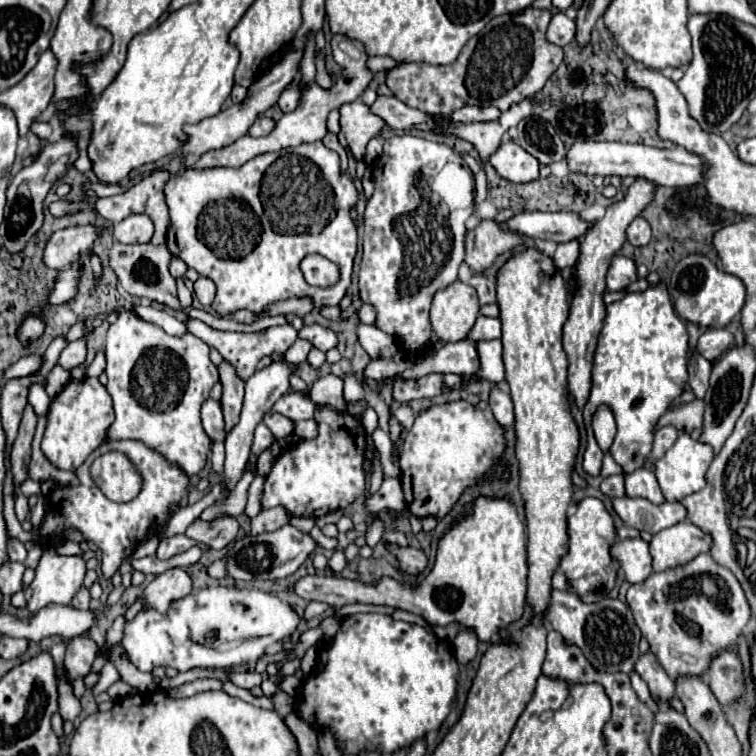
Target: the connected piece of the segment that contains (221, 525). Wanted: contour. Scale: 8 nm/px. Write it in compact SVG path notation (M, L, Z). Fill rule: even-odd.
M221 516L211 522L193 522L187 528L185 536L199 540L213 550L223 550L227 544L231 544L235 540L237 530L239 530L239 524L235 518Z

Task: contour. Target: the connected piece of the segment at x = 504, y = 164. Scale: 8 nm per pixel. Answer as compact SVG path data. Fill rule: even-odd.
M505 138L501 146L491 154L489 162L509 182L533 182L539 178L539 162L535 156L527 154L515 140Z

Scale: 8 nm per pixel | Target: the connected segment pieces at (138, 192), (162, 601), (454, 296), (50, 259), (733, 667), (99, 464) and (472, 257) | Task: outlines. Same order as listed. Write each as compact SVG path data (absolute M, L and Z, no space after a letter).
M153 172L121 196L99 198L95 202L95 208L133 208L133 212L147 214L155 224L153 244L163 244L165 232L169 228L169 208L163 196L163 186L167 180L167 172Z
M171 568L159 576L143 590L145 608L157 608L165 612L173 600L185 598L191 592L191 576L183 568Z
M455 280L447 288L437 290L431 300L431 326L443 342L459 342L473 328L479 316L477 292Z
M73 226L57 230L43 250L43 262L47 268L61 270L77 260L79 254L89 252L99 230L95 226Z
M721 650L709 662L709 670L705 674L705 682L715 694L715 698L727 706L733 698L743 694L743 668L737 654L729 650Z
M109 452L91 464L91 478L113 502L133 500L143 486L143 478L133 462L121 452Z
M481 220L475 230L471 230L465 238L465 262L471 266L473 272L483 272L493 264L493 260L517 246L521 238L511 234L495 220Z

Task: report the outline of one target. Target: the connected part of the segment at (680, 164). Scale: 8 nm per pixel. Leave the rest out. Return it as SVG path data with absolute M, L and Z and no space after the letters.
M577 142L567 152L567 164L573 172L589 176L631 176L659 182L663 186L693 186L701 184L701 160L685 148L675 146L673 150L651 148L643 144L617 144L617 142Z

